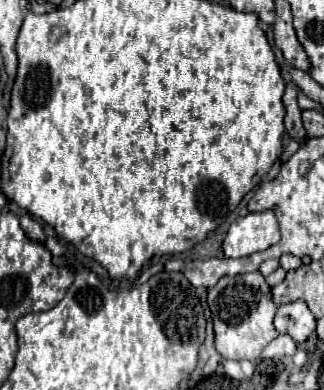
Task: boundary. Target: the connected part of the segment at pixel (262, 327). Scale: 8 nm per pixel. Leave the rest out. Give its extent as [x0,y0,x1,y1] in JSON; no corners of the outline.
[208,271,278,359]

